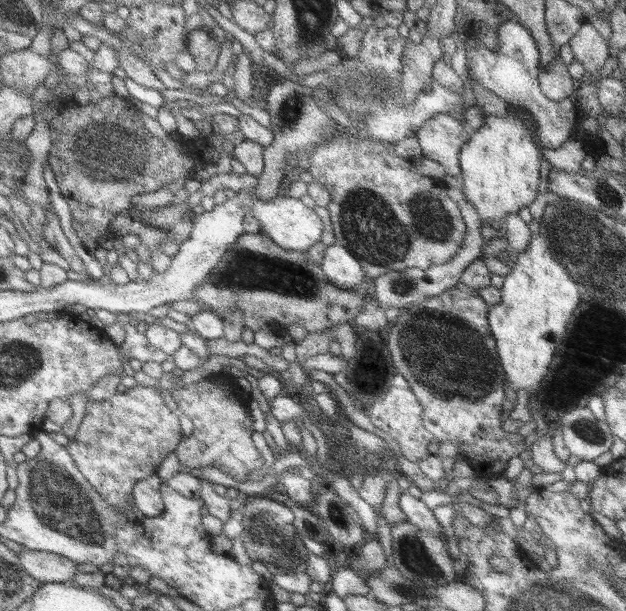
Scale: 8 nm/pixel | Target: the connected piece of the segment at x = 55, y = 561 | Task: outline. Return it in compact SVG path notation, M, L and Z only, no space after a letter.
M28 549L20 557L26 571L44 584L74 581L80 574L80 563L61 554Z

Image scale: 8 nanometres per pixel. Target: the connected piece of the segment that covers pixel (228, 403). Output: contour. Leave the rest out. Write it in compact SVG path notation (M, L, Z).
M225 374L208 376L198 383L178 387L172 395L181 413L185 413L195 425L190 438L186 438L177 450L181 464L190 468L219 468L239 482L248 482L250 472L264 466L264 454L254 440L254 418L250 409L252 396L237 388L238 378Z

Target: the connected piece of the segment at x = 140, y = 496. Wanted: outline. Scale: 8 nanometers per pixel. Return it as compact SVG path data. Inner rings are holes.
M158 473L138 481L134 490L135 506L137 506L145 516L159 517L164 514L164 498L162 498L162 483Z

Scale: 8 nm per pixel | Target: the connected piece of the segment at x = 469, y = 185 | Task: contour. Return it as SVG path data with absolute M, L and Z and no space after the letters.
M508 108L508 115L506 116L493 116L490 114L485 115L483 125L477 130L473 130L469 135L469 143L461 150L460 164L461 164L461 180L463 181L464 195L467 202L478 212L481 222L489 224L490 221L498 221L502 224L504 218L507 218L510 214L516 214L521 208L528 207L536 199L538 192L538 185L540 181L540 168L542 166L542 152L541 146L537 143L534 129L532 129L532 123L528 120L528 116L522 114L518 110Z

